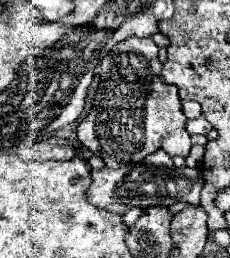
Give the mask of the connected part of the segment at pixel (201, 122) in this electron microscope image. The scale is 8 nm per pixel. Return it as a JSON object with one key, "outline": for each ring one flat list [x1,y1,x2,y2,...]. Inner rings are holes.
{"outline":[[199,116,199,118,195,118,195,120,187,120,187,132,193,136,193,134,207,134,213,126,203,118,203,116]]}

